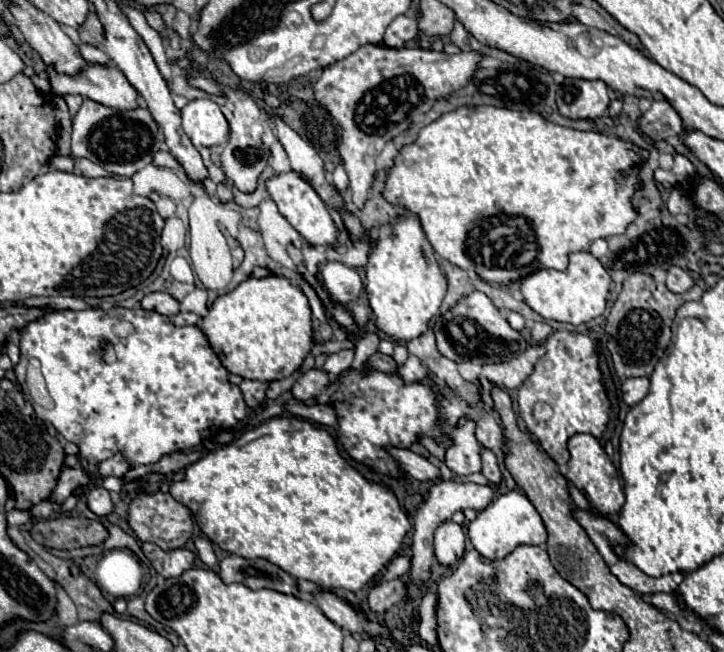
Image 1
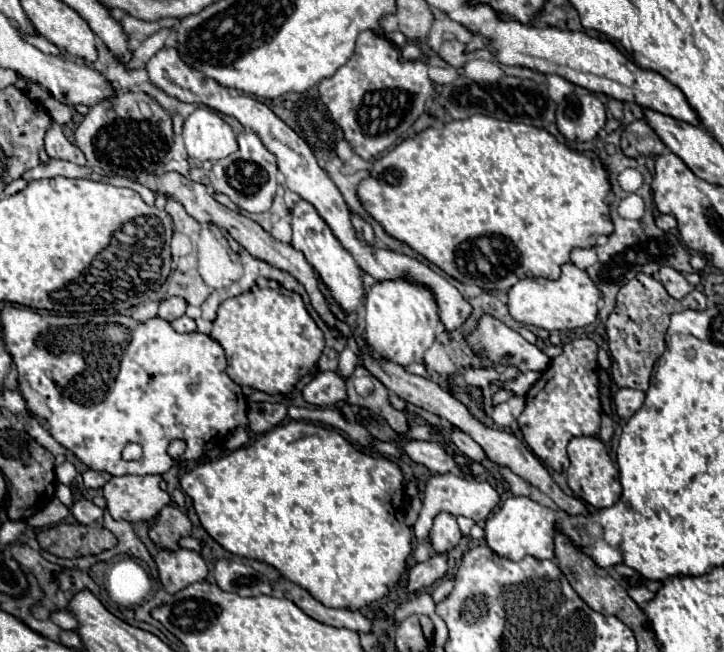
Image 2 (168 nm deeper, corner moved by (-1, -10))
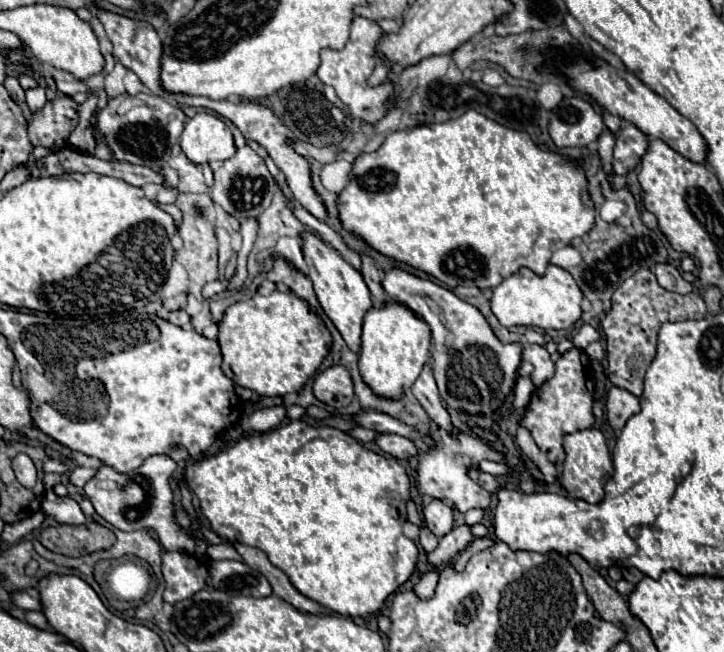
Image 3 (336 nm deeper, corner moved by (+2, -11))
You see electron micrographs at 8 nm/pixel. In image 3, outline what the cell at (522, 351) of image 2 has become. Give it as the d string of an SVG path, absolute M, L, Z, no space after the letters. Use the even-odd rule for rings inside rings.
M523 345L523 361L529 361L535 367L535 385L539 387L543 381L547 381L555 373L555 365L541 345Z

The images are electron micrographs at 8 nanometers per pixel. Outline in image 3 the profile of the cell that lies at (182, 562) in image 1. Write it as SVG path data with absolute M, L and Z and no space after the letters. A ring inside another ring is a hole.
M165 551L161 571L165 577L163 599L171 605L189 599L193 593L205 587L207 569L197 557Z

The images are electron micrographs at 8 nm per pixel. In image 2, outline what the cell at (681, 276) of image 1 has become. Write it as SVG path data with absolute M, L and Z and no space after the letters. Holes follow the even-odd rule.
M664 266L658 274L660 274L660 282L664 284L664 288L668 290L668 294L672 298L684 298L686 294L690 294L694 290L694 286L688 284L686 278L678 270L674 270L674 268Z

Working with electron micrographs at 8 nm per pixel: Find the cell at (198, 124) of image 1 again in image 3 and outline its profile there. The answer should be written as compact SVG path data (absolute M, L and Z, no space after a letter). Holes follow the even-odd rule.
M205 111L187 121L179 143L183 153L197 165L225 161L235 155L231 129L217 115Z

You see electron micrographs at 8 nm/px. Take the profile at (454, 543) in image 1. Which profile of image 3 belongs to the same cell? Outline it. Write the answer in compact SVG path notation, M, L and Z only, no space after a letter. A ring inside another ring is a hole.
M437 499L429 501L423 507L423 517L429 531L439 539L447 535L447 531L451 531L453 527L453 509L445 501L437 501Z

